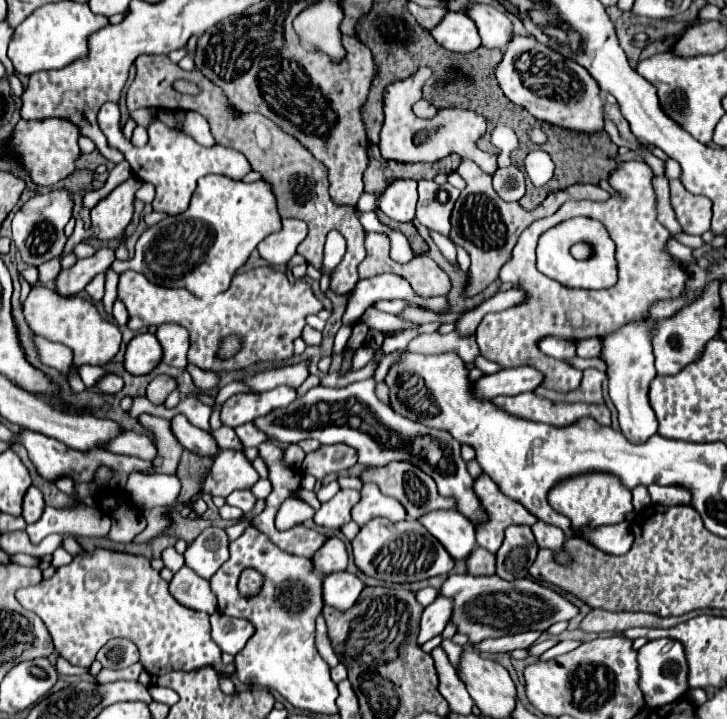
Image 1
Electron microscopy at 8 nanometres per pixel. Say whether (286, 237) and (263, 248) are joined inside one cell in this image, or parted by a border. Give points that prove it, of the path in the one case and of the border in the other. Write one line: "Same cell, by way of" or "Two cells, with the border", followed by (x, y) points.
Same cell, by way of (277, 249)

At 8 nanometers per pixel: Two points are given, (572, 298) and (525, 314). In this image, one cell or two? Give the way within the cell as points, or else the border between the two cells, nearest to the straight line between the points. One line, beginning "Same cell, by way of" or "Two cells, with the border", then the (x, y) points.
Same cell, by way of (549, 308)

